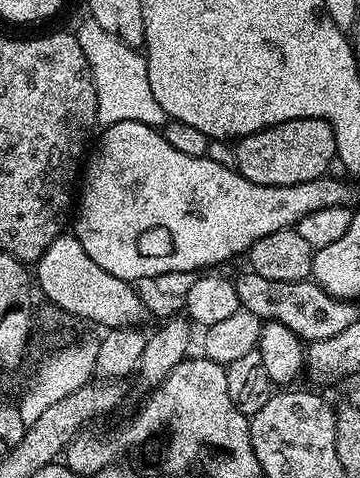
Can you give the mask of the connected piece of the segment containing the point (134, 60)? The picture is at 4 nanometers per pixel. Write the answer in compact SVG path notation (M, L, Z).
M84 19L79 28L74 28L73 34L81 45L81 53L85 53L85 61L89 61L93 85L97 89L98 126L106 129L121 121L137 121L141 125L162 128L168 118L161 105L157 105L157 97L153 97L146 58L136 48L113 37L113 33L101 29L95 19Z

